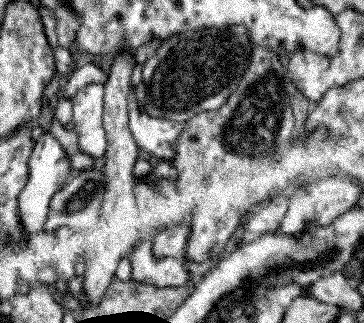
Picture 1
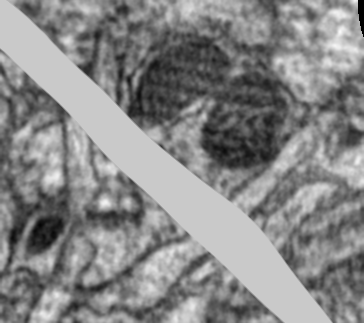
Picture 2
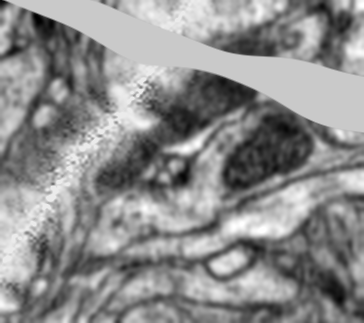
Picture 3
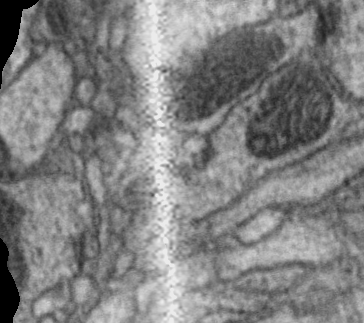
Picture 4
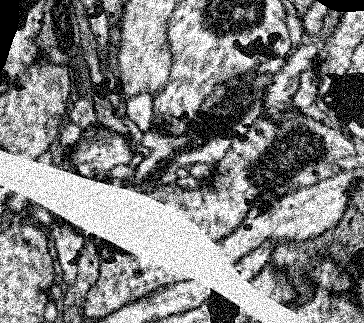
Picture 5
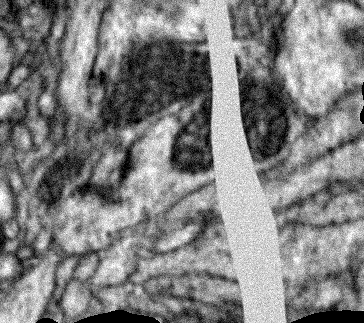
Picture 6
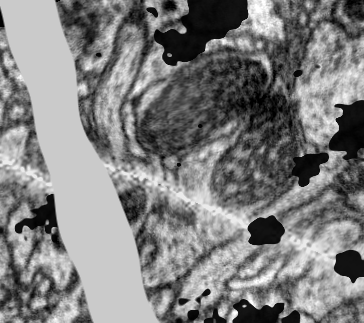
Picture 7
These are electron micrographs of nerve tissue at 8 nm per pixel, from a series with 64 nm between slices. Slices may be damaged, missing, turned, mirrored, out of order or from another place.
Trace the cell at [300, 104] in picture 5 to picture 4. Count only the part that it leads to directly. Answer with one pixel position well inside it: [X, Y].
[234, 67]

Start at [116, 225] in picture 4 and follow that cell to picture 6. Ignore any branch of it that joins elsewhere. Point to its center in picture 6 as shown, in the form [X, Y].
[34, 225]

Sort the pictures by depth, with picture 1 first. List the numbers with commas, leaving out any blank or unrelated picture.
1, 2, 7, 6, 4, 3, 5

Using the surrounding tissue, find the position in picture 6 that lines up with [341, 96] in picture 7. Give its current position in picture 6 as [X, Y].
[332, 62]

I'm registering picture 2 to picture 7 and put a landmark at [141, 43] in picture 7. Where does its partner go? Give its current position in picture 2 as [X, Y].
[117, 37]

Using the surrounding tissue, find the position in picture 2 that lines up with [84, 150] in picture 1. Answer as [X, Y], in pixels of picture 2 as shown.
[39, 190]

